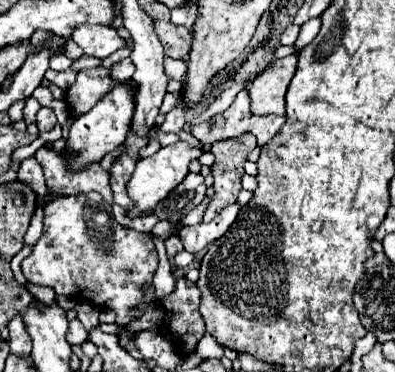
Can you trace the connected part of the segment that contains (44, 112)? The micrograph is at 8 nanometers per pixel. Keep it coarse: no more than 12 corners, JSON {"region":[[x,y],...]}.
{"region":[[41,107],[37,127],[41,133],[51,131],[57,123],[51,109]]}

